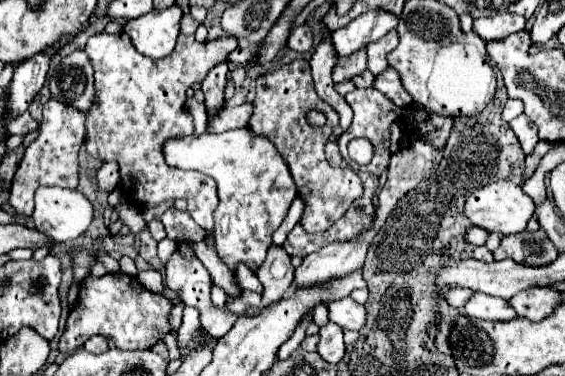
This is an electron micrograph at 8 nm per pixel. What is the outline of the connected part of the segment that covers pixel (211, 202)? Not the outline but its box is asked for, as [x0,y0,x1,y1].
[85,32,238,229]

